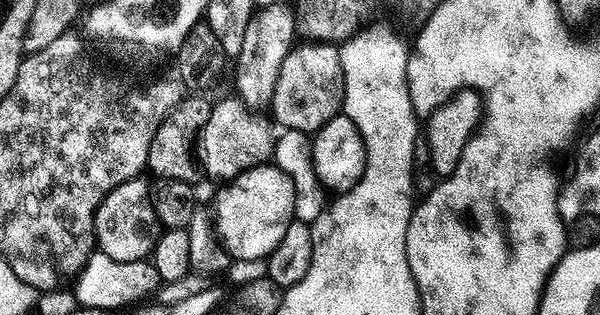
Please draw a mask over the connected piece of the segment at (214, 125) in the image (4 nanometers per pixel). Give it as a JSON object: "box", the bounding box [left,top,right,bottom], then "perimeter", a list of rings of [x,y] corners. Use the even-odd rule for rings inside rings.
{"box":[199,99,275,182],"perimeter":[[[236,99],[216,101],[203,126],[199,137],[199,164],[204,175],[206,172],[216,182],[234,180],[239,174],[272,161],[275,132],[269,129],[270,121],[248,120],[244,114]]]}

